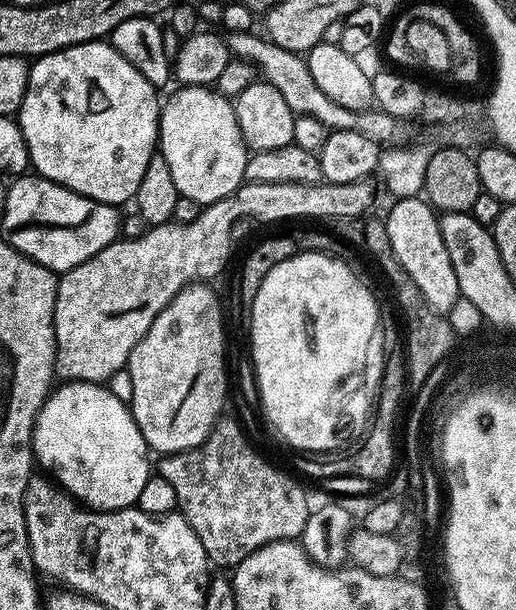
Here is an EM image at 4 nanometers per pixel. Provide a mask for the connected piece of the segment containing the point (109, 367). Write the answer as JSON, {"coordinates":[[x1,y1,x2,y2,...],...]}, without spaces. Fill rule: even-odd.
{"coordinates":[[321,181,319,184,307,182,283,182,282,184,262,184,244,182,222,200,203,207,198,217,188,223,170,221,160,226,147,229,138,238,121,239,112,242,102,252,73,270,63,271,59,279,60,287,56,293,54,324,56,330,56,374,64,380,73,382,107,383,114,372,125,369,132,350,141,342,142,336,160,315,162,308,173,299,182,287,188,283,216,275,230,256,234,245,232,230,236,221,242,218,258,219,264,222,276,222,288,218,356,218,359,214,367,215,376,190,371,181,334,184]]}

